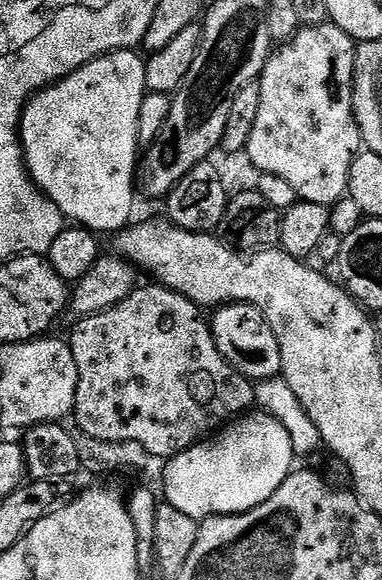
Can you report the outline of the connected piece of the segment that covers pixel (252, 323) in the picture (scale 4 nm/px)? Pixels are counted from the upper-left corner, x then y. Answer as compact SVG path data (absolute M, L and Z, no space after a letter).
M244 303L222 305L214 309L209 323L217 350L221 350L221 354L242 376L258 382L272 380L282 373L281 346L277 346L277 334L273 334L265 314L257 310L257 306Z

